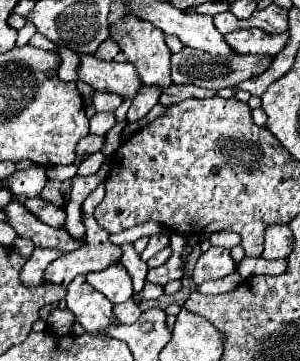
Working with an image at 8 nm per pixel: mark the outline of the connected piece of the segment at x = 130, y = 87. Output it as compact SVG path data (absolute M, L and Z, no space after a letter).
M81 56L79 78L99 92L115 92L123 100L133 100L143 88L137 70L129 62L103 62L95 56Z

